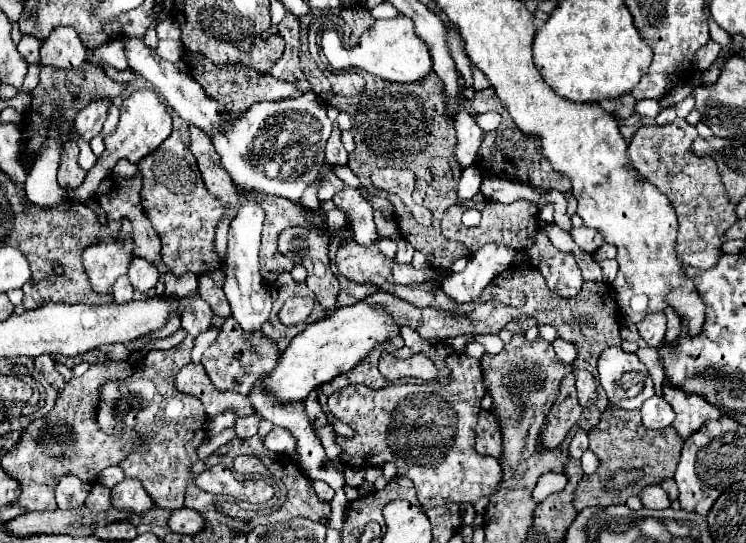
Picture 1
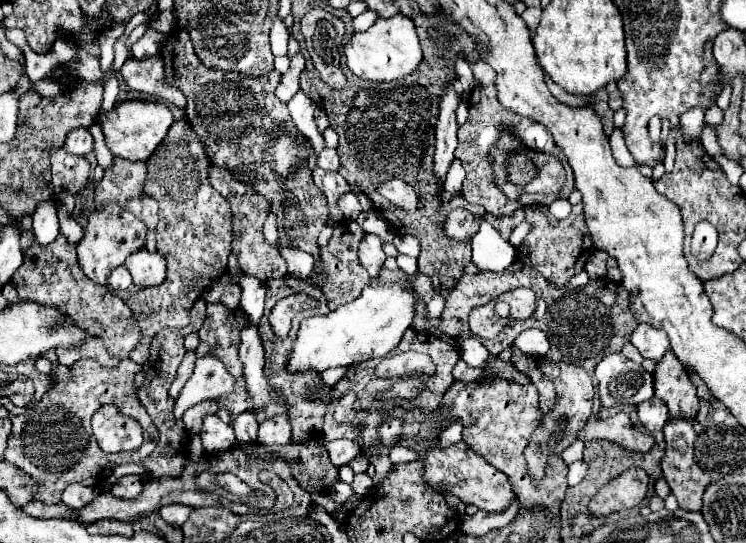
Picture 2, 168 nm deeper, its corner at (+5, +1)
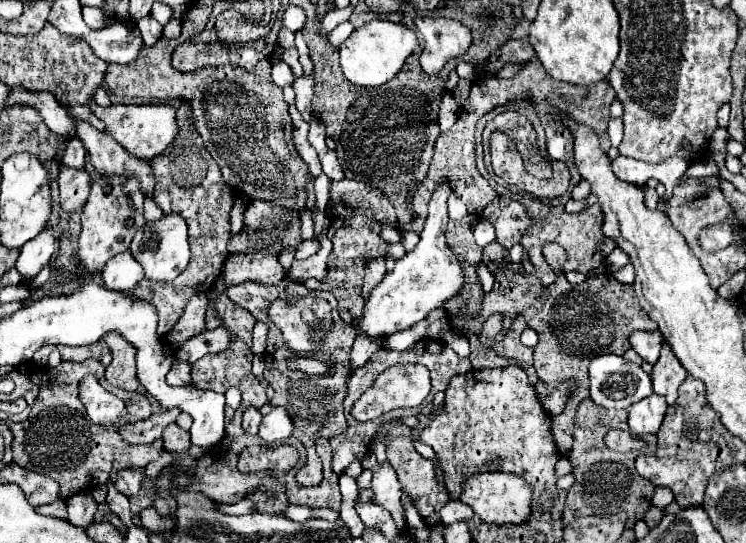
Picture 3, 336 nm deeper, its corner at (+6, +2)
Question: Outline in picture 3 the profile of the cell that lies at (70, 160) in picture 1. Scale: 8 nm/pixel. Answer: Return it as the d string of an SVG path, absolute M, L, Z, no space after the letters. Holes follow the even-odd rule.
M62 167L58 177L58 187L60 187L60 207L66 213L80 211L84 209L90 191L90 175L88 171Z

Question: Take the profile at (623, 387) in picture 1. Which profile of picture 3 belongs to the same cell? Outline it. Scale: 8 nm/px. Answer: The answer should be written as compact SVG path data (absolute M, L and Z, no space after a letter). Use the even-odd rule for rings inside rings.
M604 353L604 355L598 355L594 361L590 361L588 379L590 379L590 383L588 383L590 399L596 405L602 405L606 409L628 409L636 401L652 395L650 375L644 373L640 365L634 365L614 353Z

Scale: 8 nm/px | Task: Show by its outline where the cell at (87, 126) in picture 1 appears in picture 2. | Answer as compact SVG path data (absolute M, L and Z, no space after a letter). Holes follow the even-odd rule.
M87 128L71 130L65 140L65 150L75 156L87 156L93 150L93 136L89 134Z

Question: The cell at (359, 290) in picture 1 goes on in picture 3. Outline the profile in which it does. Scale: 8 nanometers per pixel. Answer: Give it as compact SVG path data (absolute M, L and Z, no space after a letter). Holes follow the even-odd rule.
M354 215L346 219L334 219L328 229L328 239L336 249L328 255L328 277L326 281L304 281L304 285L312 291L330 291L340 305L340 315L344 323L354 321L354 317L362 315L362 279L364 279L364 265L372 257L380 257L386 253L386 241L380 237L382 223L374 221L366 215Z

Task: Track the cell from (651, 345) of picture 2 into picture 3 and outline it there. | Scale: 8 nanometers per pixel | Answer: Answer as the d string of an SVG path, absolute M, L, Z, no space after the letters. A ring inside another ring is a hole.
M634 331L630 335L630 345L632 349L648 363L656 363L658 355L660 355L660 347L662 347L662 333L654 331L654 333L646 333L646 331Z

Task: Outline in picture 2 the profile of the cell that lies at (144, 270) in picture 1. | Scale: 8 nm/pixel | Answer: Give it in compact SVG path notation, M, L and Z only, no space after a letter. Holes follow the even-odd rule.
M145 248L131 254L125 266L133 276L133 284L139 288L157 286L165 280L165 258L161 254L149 254Z

